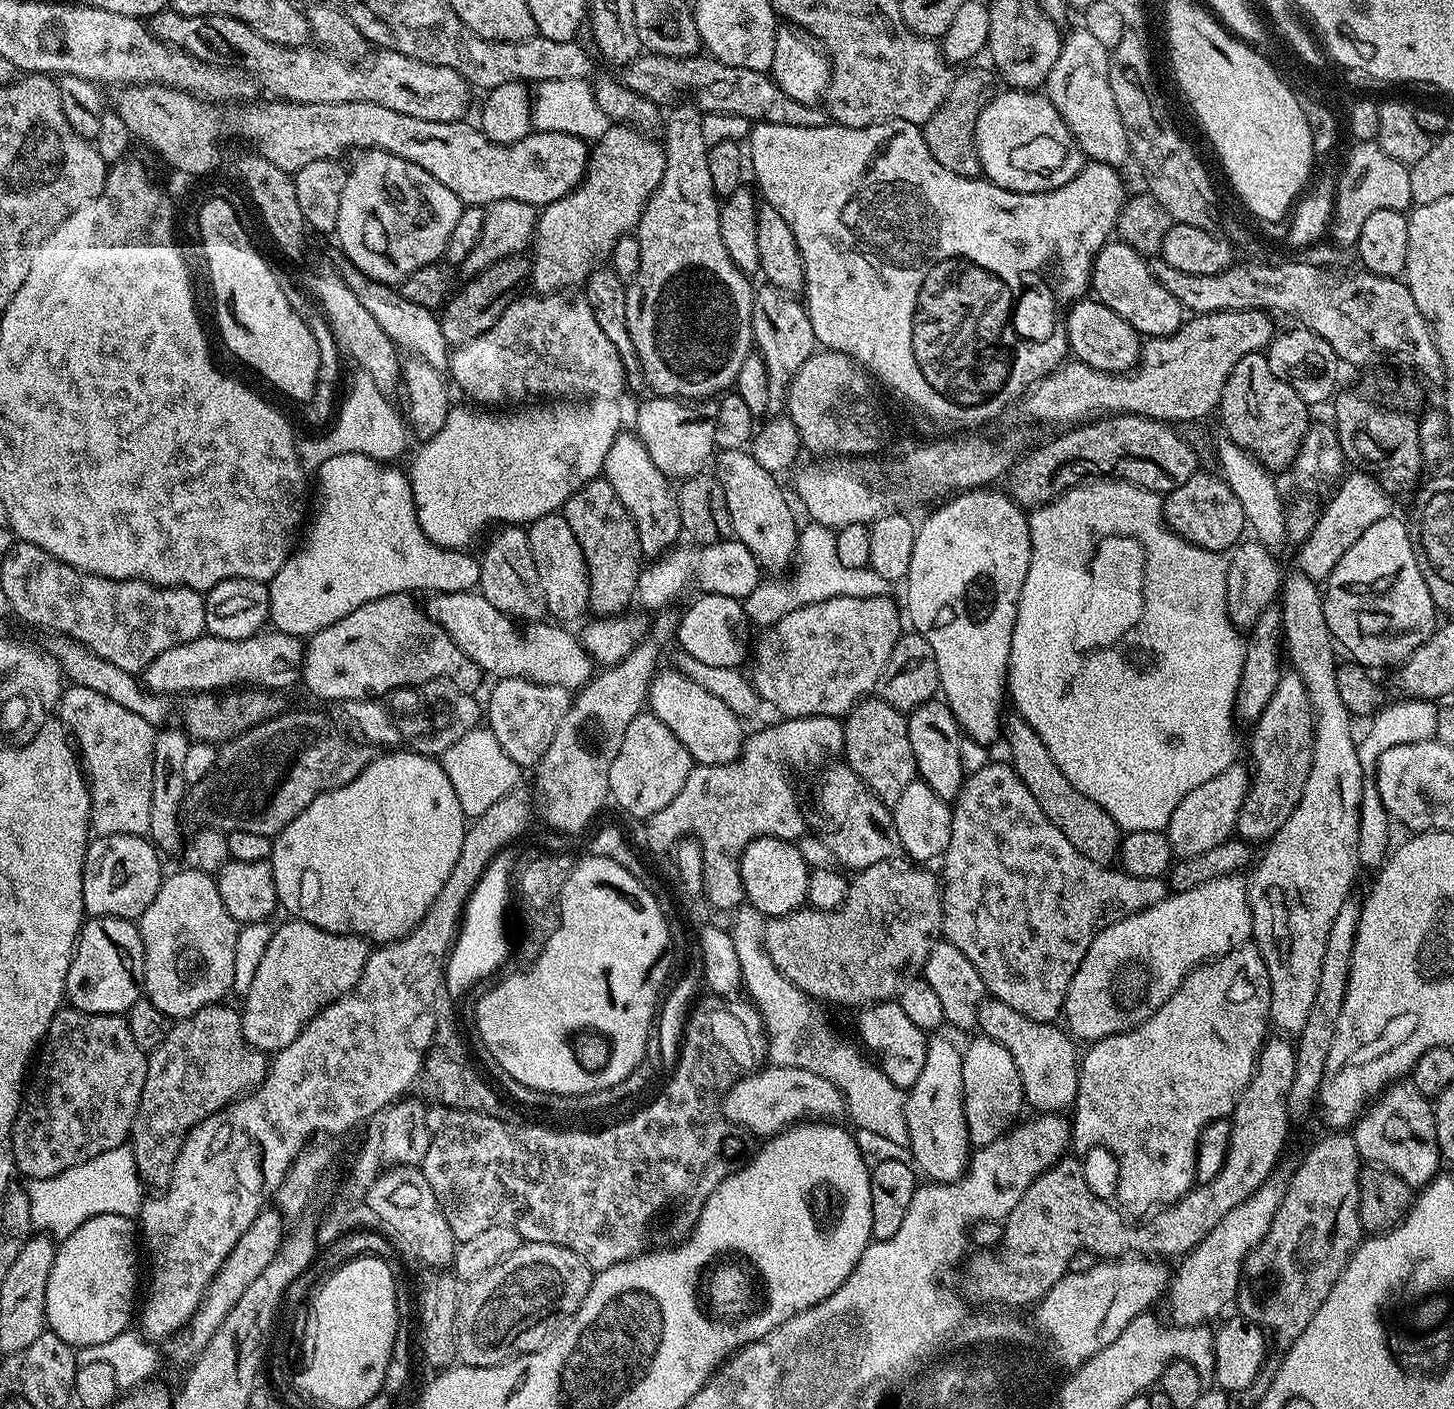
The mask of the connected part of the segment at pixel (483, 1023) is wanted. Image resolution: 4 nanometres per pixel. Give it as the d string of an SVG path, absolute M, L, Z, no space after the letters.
M591 854L585 857L580 860L580 872L576 872L576 876L568 880L568 888L564 888L564 928L560 928L560 932L552 936L552 944L548 944L548 952L540 956L540 964L536 964L536 969L528 972L528 976L515 976L493 983L493 988L476 1004L476 1032L480 1035L479 1043L483 1051L488 1051L487 1055L496 1059L506 1074L517 1079L522 1086L533 1093L551 1094L556 1098L580 1097L592 1091L606 1090L607 1087L622 1082L642 1062L647 1052L651 1026L658 1015L662 993L669 983L668 971L672 968L672 954L674 954L668 920L659 909L654 894L650 894L650 890L646 890L646 886L642 886L642 882L638 882L638 878L630 874L630 870L622 870L618 862L610 862L610 858Z

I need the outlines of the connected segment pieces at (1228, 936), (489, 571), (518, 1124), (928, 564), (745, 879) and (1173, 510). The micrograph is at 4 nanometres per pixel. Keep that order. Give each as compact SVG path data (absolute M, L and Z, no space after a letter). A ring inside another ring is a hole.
M1243 875L1210 878L1210 882L1202 882L1202 886L1194 886L1192 890L1172 892L1162 902L1114 922L1114 926L1106 926L1106 930L1090 942L1090 950L1086 950L1086 958L1082 958L1068 987L1063 1023L1077 1041L1083 1042L1095 1042L1114 1034L1130 1032L1168 1001L1170 994L1178 990L1189 972L1251 940L1252 915L1248 905L1248 885Z
M504 526L488 544L480 561L480 595L498 610L520 622L540 622L545 619L548 607L546 594L542 594L542 582L538 582L538 570L534 566L534 554L530 550L528 533L520 526Z
M704 994L701 995L695 1003L693 1003L688 1014L688 1023L684 1025L684 1042L680 1045L680 1056L677 1057L677 1069L675 1071L676 1078L672 1081L671 1087L668 1087L669 1056L666 1050L666 1042L664 1041L664 1036L656 1036L657 1045L655 1046L655 1053L657 1055L657 1061L655 1062L652 1072L648 1072L647 1077L641 1082L640 1088L633 1090L633 1092L622 1094L621 1097L616 1099L616 1101L611 1101L606 1106L599 1106L600 1110L587 1108L588 1112L586 1112L586 1114L554 1114L554 1116L546 1116L546 1114L542 1114L542 1098L537 1098L536 1114L526 1114L526 1112L520 1112L520 1114L522 1114L522 1118L501 1118L501 1120L499 1120L498 1118L490 1118L486 1114L467 1112L461 1108L442 1108L439 1106L429 1107L428 1129L430 1130L430 1146L426 1150L426 1158L424 1159L424 1163L422 1165L422 1171L424 1177L426 1178L426 1182L430 1182L430 1190L434 1190L434 1198L438 1202L438 1206L442 1210L442 1214L446 1214L446 1222L450 1222L450 1230L454 1234L456 1241L459 1242L461 1240L465 1240L466 1238L474 1238L474 1234L479 1234L481 1230L486 1230L490 1226L510 1226L510 1230L514 1230L518 1233L518 1235L520 1235L521 1241L530 1244L553 1244L554 1246L562 1246L566 1250L570 1250L574 1254L581 1256L583 1260L588 1263L589 1268L599 1270L601 1268L609 1268L610 1266L614 1266L623 1260L630 1260L634 1256L639 1256L641 1252L649 1251L649 1249L653 1246L659 1245L661 1241L663 1241L660 1239L662 1239L667 1232L669 1232L672 1236L681 1235L680 1237L683 1237L685 1234L691 1232L692 1229L695 1228L698 1218L702 1214L702 1206L706 1202L706 1198L710 1198L712 1191L715 1190L717 1186L729 1176L729 1174L736 1171L738 1167L738 1161L736 1161L736 1159L739 1158L740 1151L744 1148L743 1142L736 1137L736 1135L738 1135L737 1129L724 1116L722 1111L723 1098L726 1093L739 1082L740 1077L747 1076L757 1071L758 1063L756 1064L756 1055L758 1055L759 1052L761 1055L762 1049L768 1043L768 1033L764 1030L764 1020L760 1016L759 1010L756 1009L756 1005L744 998L742 998L742 1000L736 999L740 998L733 998L732 996L717 996L715 994ZM658 1086L660 1086L660 1090L664 1090L664 1094L666 1094L666 1090L668 1090L668 1096L664 1096L664 1100L660 1100L660 1104L652 1104L652 1100L650 1100L650 1098L654 1096L654 1092L656 1092L656 1088L658 1088Z
M991 487L973 488L961 491L951 498L945 499L916 530L914 538L914 555L910 557L910 570L906 587L908 587L908 608L906 604L906 616L912 619L911 627L920 633L922 638L930 642L934 650L934 659L938 661L938 674L940 675L940 692L942 699L954 714L954 718L960 723L961 733L968 736L976 744L992 744L999 741L1002 736L1002 715L1000 711L1006 704L1006 689L1009 687L1008 663L1010 662L1010 646L1012 645L1012 635L1014 634L1014 622L1018 614L1018 602L1022 594L1022 586L1026 582L1026 570L1030 566L1030 554L1032 553L1032 543L1030 542L1030 526L1028 525L1029 513L1021 508L1007 491L991 492Z
M763 836L751 840L740 856L740 873L744 887L744 900L757 908L765 918L785 916L805 907L808 898L808 874L810 866L802 858L795 843Z
M1198 470L1182 486L1163 497L1164 523L1183 540L1189 540L1194 546L1211 552L1227 553L1241 543L1246 532L1246 521L1242 502L1234 498L1234 490L1219 475L1211 476L1204 470Z

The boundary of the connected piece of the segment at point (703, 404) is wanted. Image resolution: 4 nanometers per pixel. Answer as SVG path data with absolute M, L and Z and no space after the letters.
M653 395L651 399L637 410L634 431L646 446L646 450L650 450L654 466L658 466L662 474L676 482L687 480L689 476L701 475L707 469L704 467L707 466L708 459L710 464L717 451L716 427L719 403L712 398L689 402Z

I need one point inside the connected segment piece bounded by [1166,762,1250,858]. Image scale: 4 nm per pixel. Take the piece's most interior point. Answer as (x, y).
(1207, 817)

